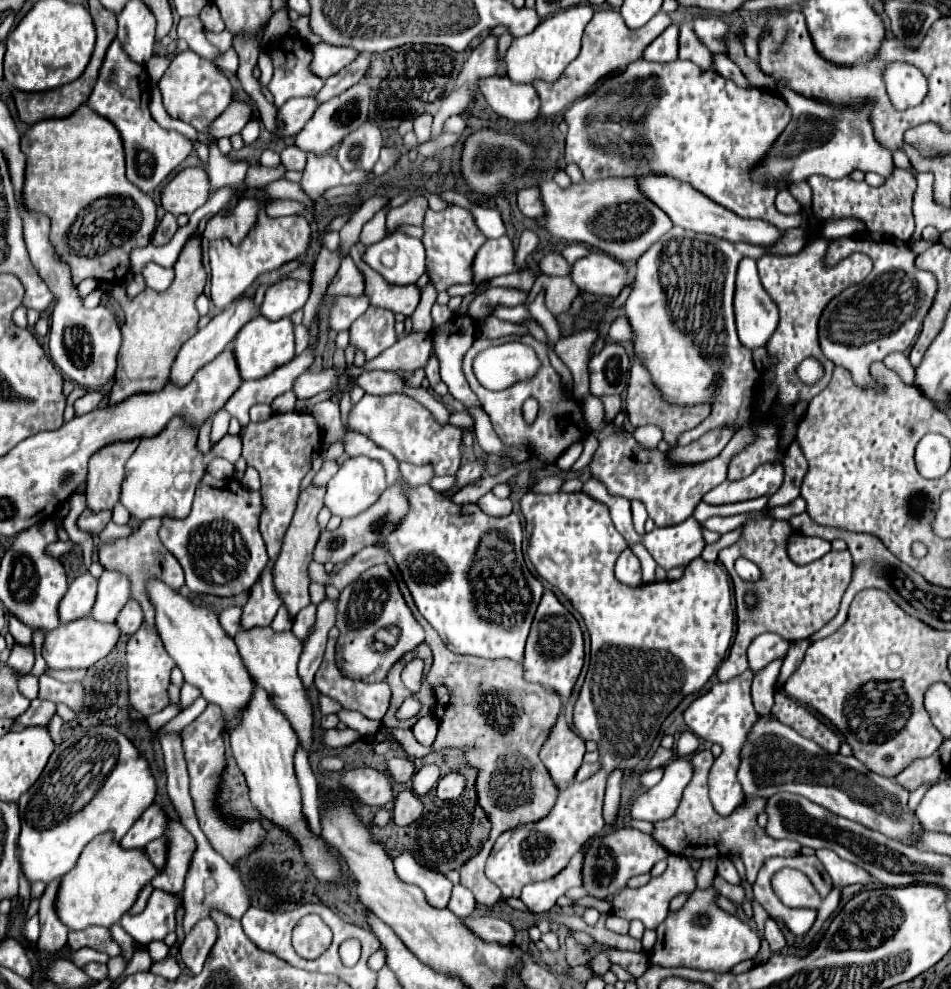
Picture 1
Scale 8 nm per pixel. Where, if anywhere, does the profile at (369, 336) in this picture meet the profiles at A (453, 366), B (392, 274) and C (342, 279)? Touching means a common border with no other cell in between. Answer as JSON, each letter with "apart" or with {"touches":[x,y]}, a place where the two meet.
{"A":"apart","B":"apart","C":"apart"}

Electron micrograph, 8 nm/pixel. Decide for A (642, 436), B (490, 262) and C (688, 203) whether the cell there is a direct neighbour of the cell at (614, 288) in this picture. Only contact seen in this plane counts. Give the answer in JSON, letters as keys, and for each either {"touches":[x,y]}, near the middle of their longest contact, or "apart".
{"A":"apart","B":"apart","C":"apart"}

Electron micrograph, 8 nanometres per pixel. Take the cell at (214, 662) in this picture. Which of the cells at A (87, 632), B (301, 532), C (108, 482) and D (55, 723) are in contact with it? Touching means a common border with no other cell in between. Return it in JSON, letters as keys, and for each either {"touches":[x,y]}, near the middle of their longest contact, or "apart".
{"A":"apart","B":"apart","C":"apart","D":"apart"}

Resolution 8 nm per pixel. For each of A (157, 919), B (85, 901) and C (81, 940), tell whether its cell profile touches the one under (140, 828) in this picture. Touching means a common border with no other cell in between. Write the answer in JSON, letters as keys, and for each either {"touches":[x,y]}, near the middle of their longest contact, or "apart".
{"A":"apart","B":{"touches":[129,848]},"C":"apart"}

